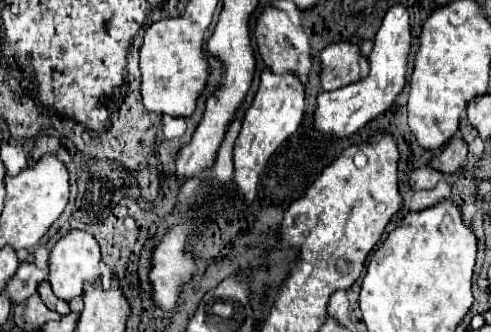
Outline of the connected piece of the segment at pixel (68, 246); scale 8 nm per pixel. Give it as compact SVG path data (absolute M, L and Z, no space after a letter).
M71 230L63 238L59 238L49 254L49 284L53 288L53 294L57 294L61 300L73 300L81 296L83 282L95 282L99 278L99 244L97 240L85 232L85 230Z

